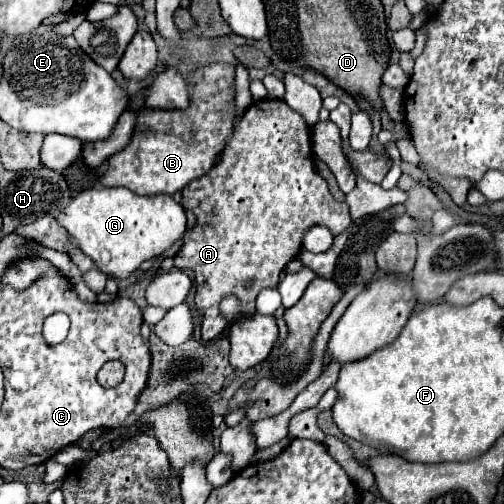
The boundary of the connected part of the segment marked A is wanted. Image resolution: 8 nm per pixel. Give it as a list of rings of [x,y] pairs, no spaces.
[[[259,100],[253,102],[239,118],[227,146],[207,176],[197,178],[183,190],[183,206],[193,210],[197,224],[185,234],[183,246],[175,256],[177,268],[191,268],[195,272],[195,304],[203,314],[201,338],[205,342],[217,340],[227,326],[227,320],[219,314],[219,302],[225,294],[237,294],[245,316],[253,316],[255,298],[265,288],[277,288],[279,274],[285,266],[303,250],[303,236],[315,228],[325,226],[333,236],[343,232],[351,224],[349,204],[339,202],[329,192],[327,182],[315,170],[315,158],[311,150],[311,126],[283,100]]]

